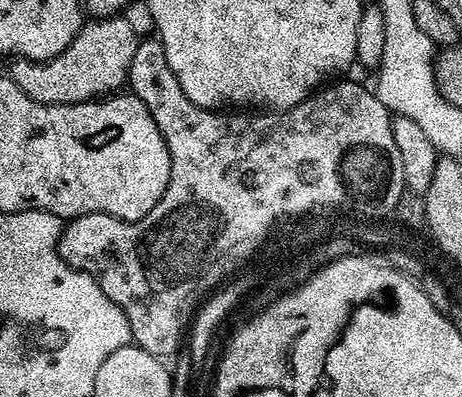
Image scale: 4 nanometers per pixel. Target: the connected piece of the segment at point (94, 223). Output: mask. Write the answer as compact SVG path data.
M157 39L139 40L136 55L132 55L128 89L133 96L140 99L140 103L144 103L144 107L148 107L148 115L152 115L156 127L160 127L160 135L168 147L168 155L170 156L168 187L156 203L156 207L152 207L152 211L148 211L148 215L144 215L140 219L122 221L118 217L109 217L107 213L80 215L73 218L63 228L62 236L58 238L58 252L62 254L63 259L74 268L87 273L89 277L93 277L94 282L104 291L104 295L108 295L108 299L112 299L112 303L116 303L120 307L120 311L124 311L124 315L128 319L133 344L148 351L148 355L159 359L167 359L166 357L172 356L181 345L183 348L184 338L187 336L192 325L192 318L195 316L193 312L194 301L197 301L197 297L202 295L205 288L209 288L214 284L214 281L218 281L219 277L234 269L234 266L238 265L238 262L242 261L242 258L254 249L258 241L261 241L263 233L266 232L267 225L270 225L271 221L274 221L274 218L279 214L295 213L299 209L309 208L312 203L318 203L318 201L338 200L342 203L356 203L358 211L374 213L374 218L379 222L386 219L389 213L397 211L398 200L401 199L402 193L404 194L404 163L400 163L400 151L396 147L396 138L392 136L392 127L390 126L392 114L386 109L384 103L380 103L373 88L365 89L364 86L357 85L354 81L341 81L319 88L291 109L258 111L253 115L246 111L201 109L196 103L192 103L192 99L188 99L188 95L184 95L180 83L176 83L176 75L172 75L172 67L168 67L168 59L164 55L162 42Z

